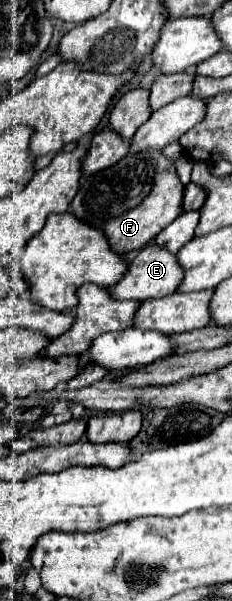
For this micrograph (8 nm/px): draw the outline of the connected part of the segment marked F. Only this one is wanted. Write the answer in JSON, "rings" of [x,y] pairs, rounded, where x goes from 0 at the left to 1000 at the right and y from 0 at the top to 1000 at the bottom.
{"rings":[[[625,248],[375,295],[306,334],[306,354],[401,378],[435,378],[496,418],[556,421],[651,404],[789,354],[789,318],[797,308],[754,288],[754,271],[677,248]]]}

